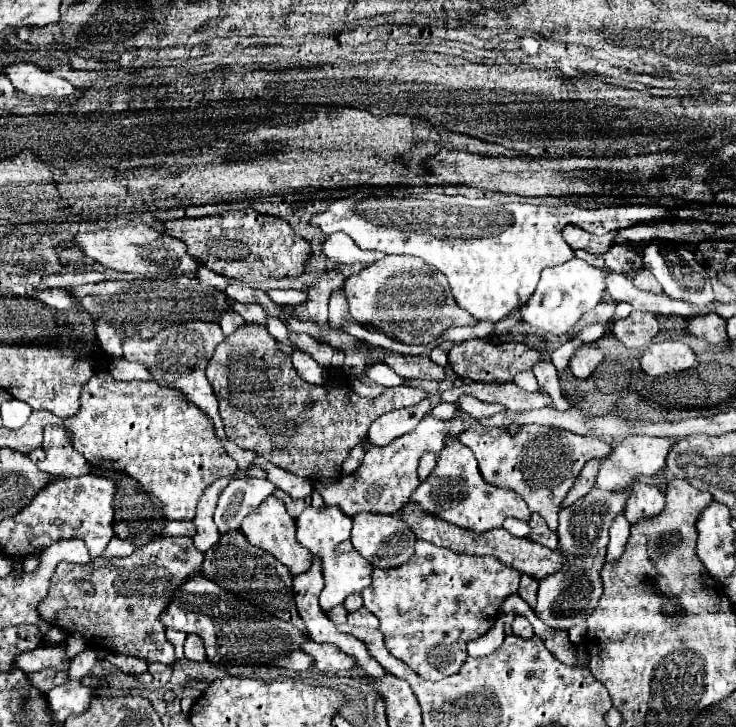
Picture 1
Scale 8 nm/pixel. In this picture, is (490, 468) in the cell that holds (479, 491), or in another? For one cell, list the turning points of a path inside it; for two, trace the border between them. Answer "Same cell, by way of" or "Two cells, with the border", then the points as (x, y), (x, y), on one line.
Two cells, with the border (458, 439), (473, 451), (478, 469), (484, 481), (496, 485), (496, 487), (512, 489), (512, 491), (515, 491), (524, 499), (531, 512)

